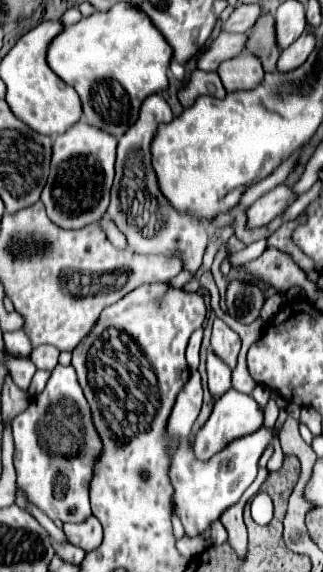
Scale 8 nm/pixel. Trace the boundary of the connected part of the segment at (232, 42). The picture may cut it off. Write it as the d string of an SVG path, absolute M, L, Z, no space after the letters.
M220 33L218 39L198 59L198 69L216 71L222 61L228 61L228 59L242 55L244 53L244 39L248 39L248 35Z

